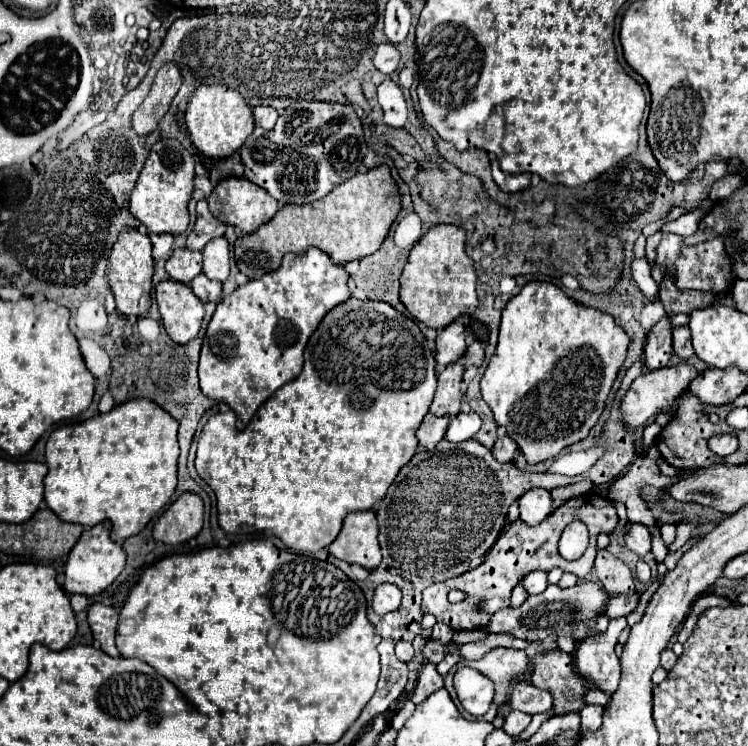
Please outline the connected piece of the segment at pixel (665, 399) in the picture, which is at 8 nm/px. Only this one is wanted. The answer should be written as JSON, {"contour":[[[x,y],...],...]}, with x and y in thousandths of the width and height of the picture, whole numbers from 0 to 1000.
{"contour":[[[906,487],[898,492],[885,492],[877,497],[869,497],[858,505],[853,505],[845,519],[840,521],[834,540],[832,540],[832,556],[834,556],[834,567],[842,572],[856,572],[861,570],[869,559],[877,559],[882,554],[896,554],[898,551],[898,540],[920,521],[922,511],[928,511],[933,505],[933,495],[922,487]]]}

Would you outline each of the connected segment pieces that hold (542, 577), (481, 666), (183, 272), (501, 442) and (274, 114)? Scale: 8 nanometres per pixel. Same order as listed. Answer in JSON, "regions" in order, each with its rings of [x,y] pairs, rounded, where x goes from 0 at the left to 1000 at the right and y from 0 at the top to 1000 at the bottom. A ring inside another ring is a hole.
{"regions":[[[[714,765],[714,768],[709,768],[701,779],[698,779],[698,787],[703,790],[703,795],[706,798],[719,798],[719,795],[725,795],[727,790],[730,790],[730,768],[725,768],[725,765]]],[[[658,870],[655,875],[647,878],[647,883],[626,886],[624,883],[618,882],[607,897],[602,897],[602,902],[596,905],[596,924],[607,940],[607,945],[612,948],[612,953],[623,961],[623,964],[647,964],[647,966],[658,966],[666,956],[666,950],[676,942],[676,934],[679,934],[679,924],[687,918],[684,910],[690,908],[698,908],[709,899],[709,883],[701,873],[690,873],[690,870]],[[615,894],[631,894],[636,899],[642,899],[644,905],[650,905],[658,916],[660,916],[660,940],[652,950],[650,958],[644,961],[631,961],[626,953],[620,953],[620,948],[615,948],[615,940],[612,940],[612,932],[604,921],[604,908],[610,902],[610,897]]],[[[235,334],[222,350],[222,363],[233,377],[254,379],[270,366],[270,339],[254,334]]],[[[674,580],[666,586],[666,591],[663,591],[660,599],[658,599],[658,610],[660,610],[660,615],[668,618],[668,621],[684,618],[687,610],[690,610],[690,605],[693,605],[693,597],[690,597],[679,583],[674,583]]],[[[340,143],[340,162],[345,170],[361,176],[372,160],[372,149],[364,143]]]]}

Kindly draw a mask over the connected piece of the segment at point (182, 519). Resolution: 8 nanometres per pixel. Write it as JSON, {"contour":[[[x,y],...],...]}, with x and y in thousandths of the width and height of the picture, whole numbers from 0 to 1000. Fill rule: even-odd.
{"contour":[[[243,661],[209,698],[203,720],[222,731],[246,728],[262,720],[273,698],[273,674],[262,661]]]}

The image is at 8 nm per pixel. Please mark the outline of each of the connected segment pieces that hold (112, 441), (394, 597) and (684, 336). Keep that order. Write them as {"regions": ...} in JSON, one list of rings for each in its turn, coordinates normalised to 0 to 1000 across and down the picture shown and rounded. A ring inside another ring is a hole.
{"regions":[[[[176,535],[155,543],[147,554],[128,556],[110,567],[94,567],[70,578],[61,594],[61,623],[64,637],[59,639],[59,672],[61,677],[91,701],[107,701],[123,706],[134,698],[152,704],[150,725],[163,728],[166,723],[187,714],[198,698],[227,672],[235,655],[235,591],[238,564],[227,559],[217,546],[201,535]]],[[[511,782],[505,784],[503,795],[500,795],[500,806],[497,806],[497,814],[505,824],[513,824],[513,822],[521,822],[521,819],[529,819],[532,811],[535,811],[535,803],[537,803],[537,795],[529,784],[521,784],[521,782]]],[[[904,438],[901,441],[901,473],[914,484],[928,476],[925,457],[922,457],[922,438]]]]}

